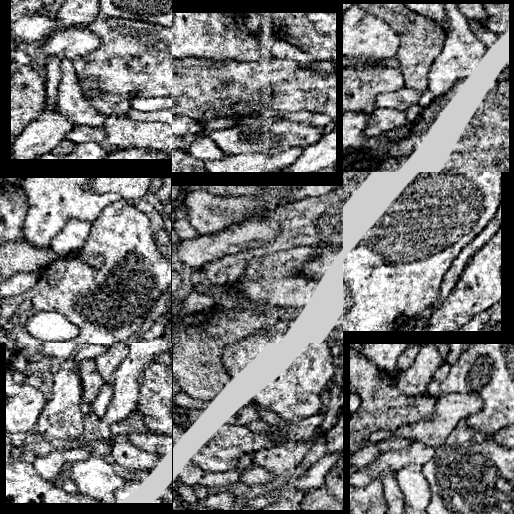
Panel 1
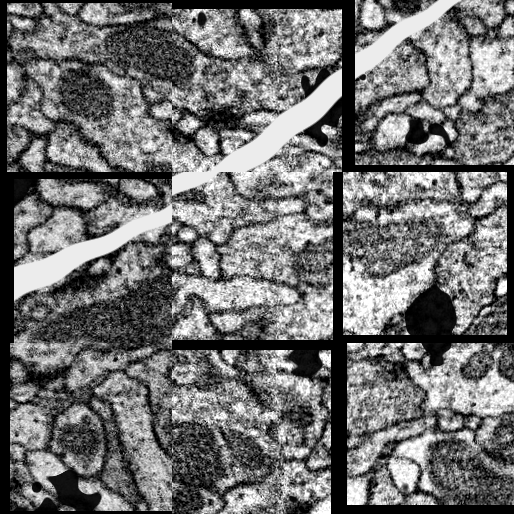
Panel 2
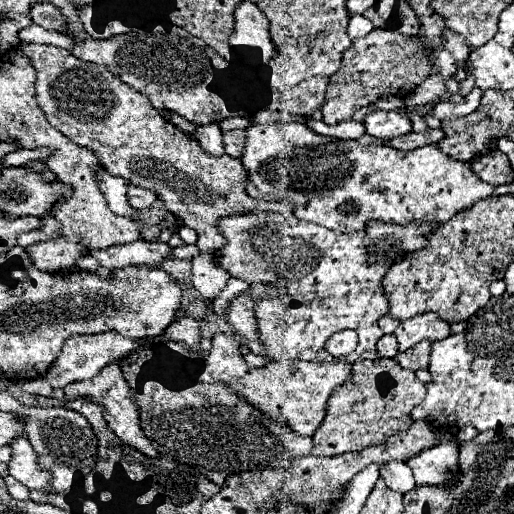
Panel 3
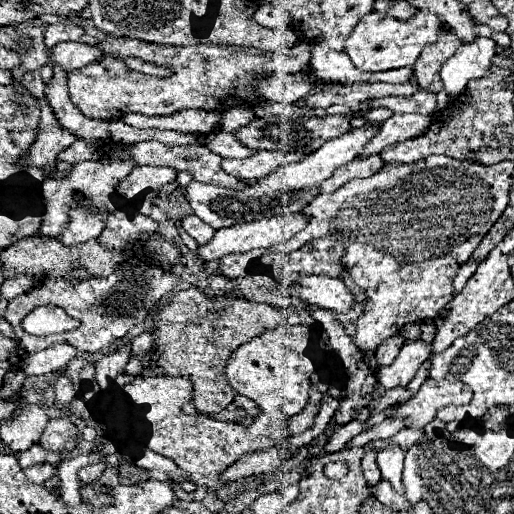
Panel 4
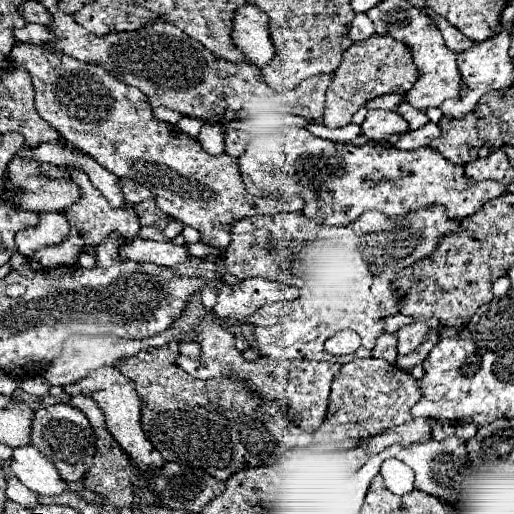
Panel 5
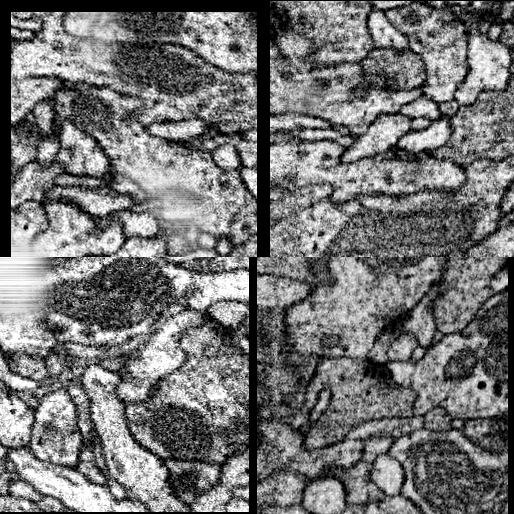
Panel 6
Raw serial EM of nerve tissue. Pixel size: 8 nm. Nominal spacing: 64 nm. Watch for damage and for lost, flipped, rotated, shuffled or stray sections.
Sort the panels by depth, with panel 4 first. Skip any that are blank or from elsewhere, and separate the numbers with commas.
4, 1, 6, 2, 5, 3

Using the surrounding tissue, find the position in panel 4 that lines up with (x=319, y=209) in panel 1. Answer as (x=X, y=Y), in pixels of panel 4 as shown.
(x=331, y=206)

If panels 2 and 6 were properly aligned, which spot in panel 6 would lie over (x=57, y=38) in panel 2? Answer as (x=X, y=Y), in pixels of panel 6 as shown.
(x=65, y=55)

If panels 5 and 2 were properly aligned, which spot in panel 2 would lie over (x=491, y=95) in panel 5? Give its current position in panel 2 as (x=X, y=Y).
(x=506, y=95)

